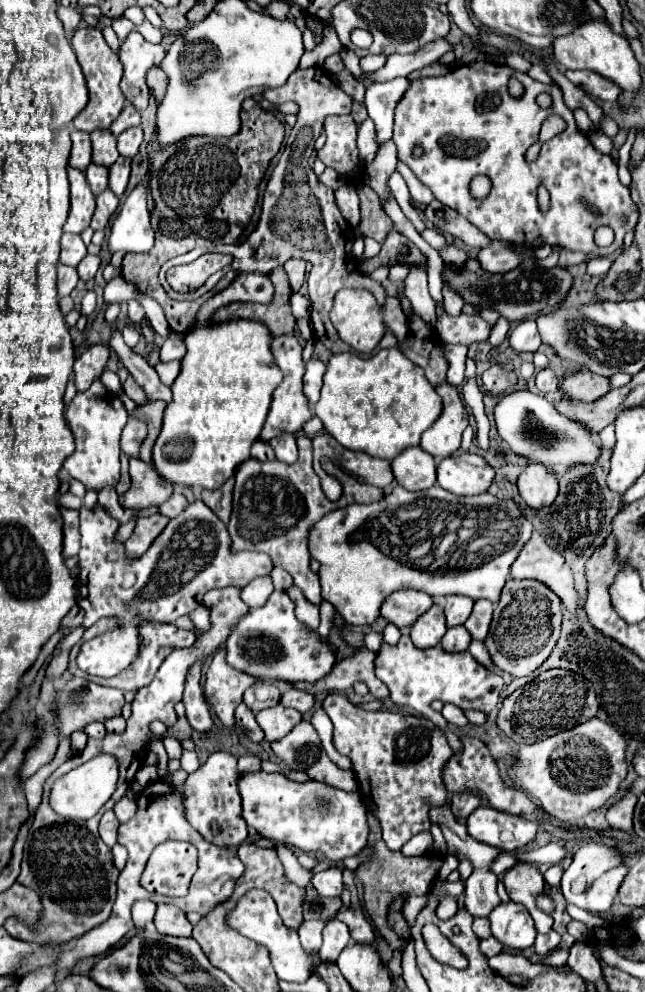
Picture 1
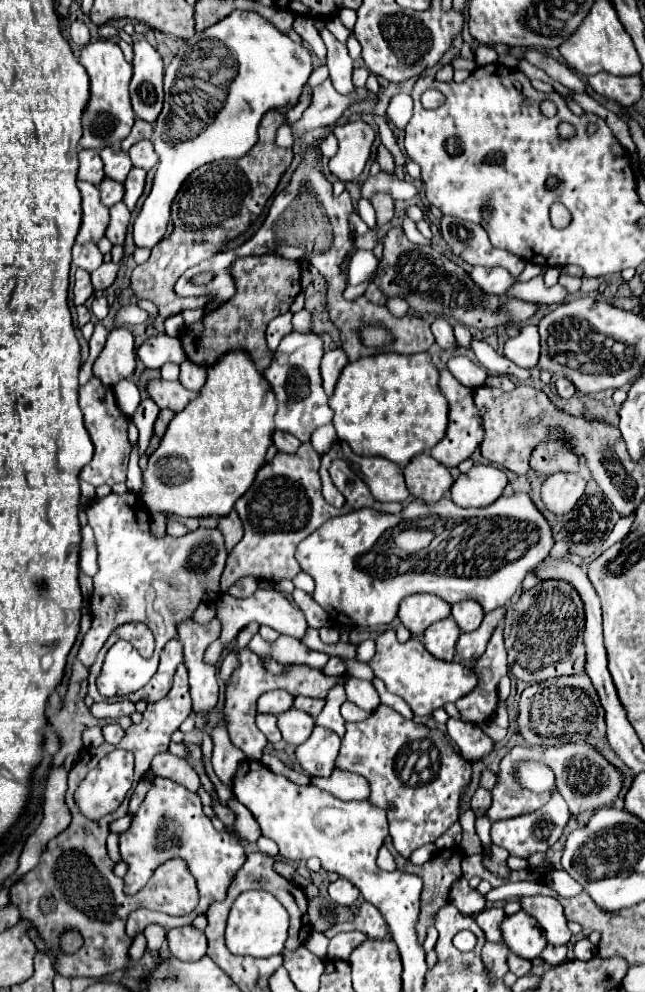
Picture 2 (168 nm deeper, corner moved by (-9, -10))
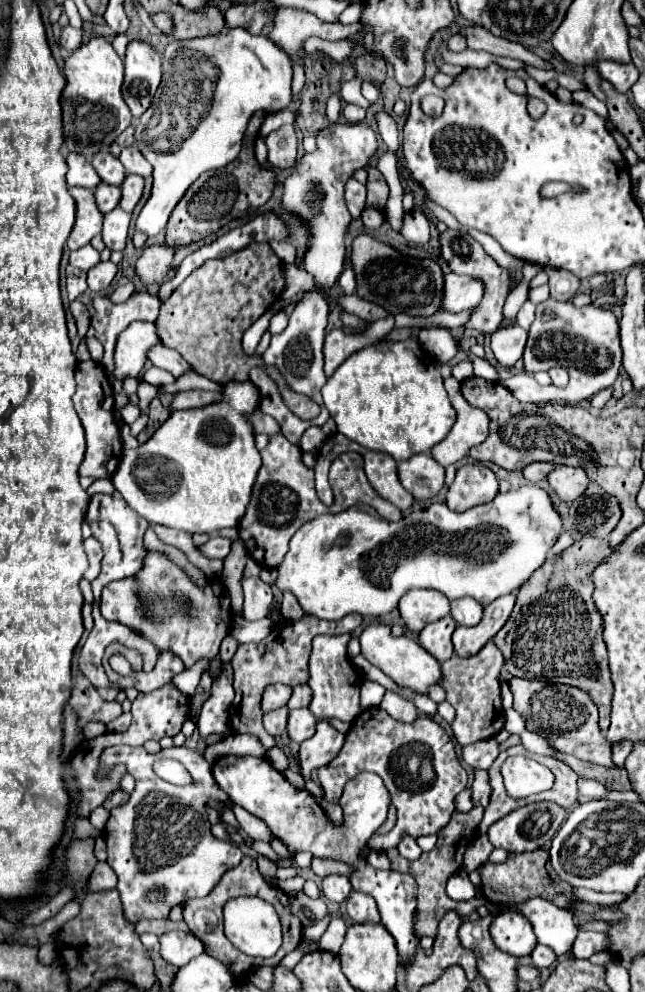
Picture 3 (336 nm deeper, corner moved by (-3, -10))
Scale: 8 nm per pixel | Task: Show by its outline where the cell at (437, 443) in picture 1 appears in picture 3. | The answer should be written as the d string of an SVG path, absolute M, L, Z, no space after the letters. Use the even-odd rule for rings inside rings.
M455 377L445 379L445 389L449 393L449 401L457 411L457 421L449 435L433 447L433 459L439 461L439 465L455 465L459 463L471 447L483 443L489 433L489 417L483 409L471 407L463 395L461 385Z

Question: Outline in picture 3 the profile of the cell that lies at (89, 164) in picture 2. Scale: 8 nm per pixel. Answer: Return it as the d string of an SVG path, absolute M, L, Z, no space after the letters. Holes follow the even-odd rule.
M69 153L67 155L67 185L69 187L85 187L85 189L95 189L101 179L99 175L95 175L95 169L91 167L91 163L87 159L83 159L83 155L75 155Z

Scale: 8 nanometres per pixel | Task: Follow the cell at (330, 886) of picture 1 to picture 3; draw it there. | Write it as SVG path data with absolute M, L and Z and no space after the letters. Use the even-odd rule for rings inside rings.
M327 875L321 881L321 891L329 901L341 903L349 897L351 893L351 883L345 875Z

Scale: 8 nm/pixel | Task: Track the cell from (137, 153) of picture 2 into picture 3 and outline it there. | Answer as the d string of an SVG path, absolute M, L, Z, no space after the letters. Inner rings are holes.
M135 145L125 147L121 151L121 155L119 155L119 161L123 163L123 167L125 167L127 173L135 173L135 175L141 175L141 177L149 177L151 171L153 171L151 163L137 151Z

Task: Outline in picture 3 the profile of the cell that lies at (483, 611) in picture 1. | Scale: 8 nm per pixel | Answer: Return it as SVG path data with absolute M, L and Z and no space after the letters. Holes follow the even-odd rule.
M487 643L473 657L453 655L451 659L441 663L441 679L439 685L445 689L445 701L449 701L455 709L455 719L451 723L455 741L465 747L483 739L497 735L505 725L505 709L501 705L499 691L499 669L503 665L503 657L495 643Z

